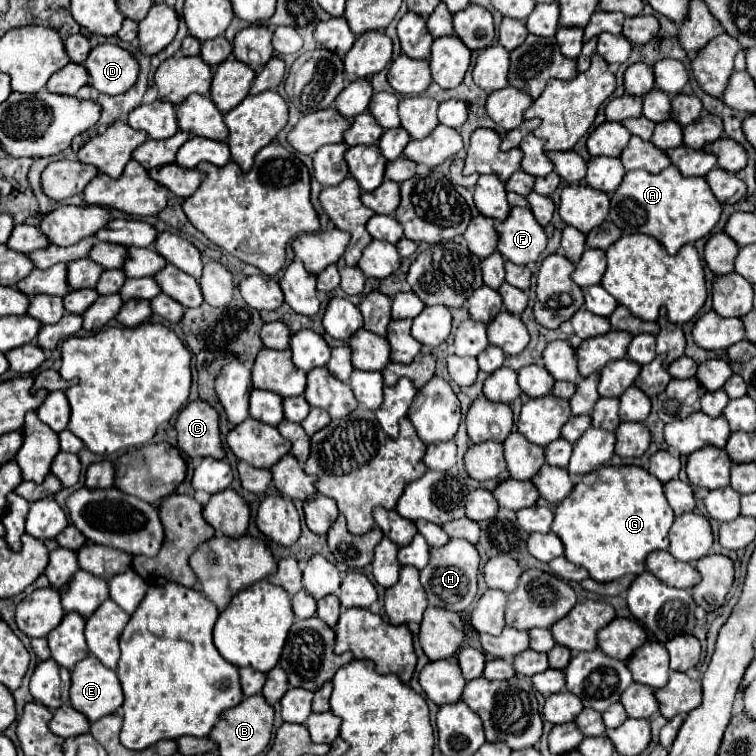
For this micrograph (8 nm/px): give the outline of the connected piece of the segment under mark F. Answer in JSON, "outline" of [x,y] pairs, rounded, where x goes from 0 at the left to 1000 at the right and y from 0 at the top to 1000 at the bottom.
{"outline":[[[679,272],[671,291],[657,294],[655,304],[663,312],[657,331],[679,349],[710,347],[724,325],[724,310],[700,275]]]}

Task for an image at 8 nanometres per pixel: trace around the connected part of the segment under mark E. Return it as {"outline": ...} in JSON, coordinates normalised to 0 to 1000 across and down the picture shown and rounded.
{"outline":[[[123,865],[107,873],[94,892],[94,931],[99,939],[112,944],[118,955],[126,955],[142,944],[155,942],[155,937],[163,931],[163,913],[155,889],[136,881]]]}

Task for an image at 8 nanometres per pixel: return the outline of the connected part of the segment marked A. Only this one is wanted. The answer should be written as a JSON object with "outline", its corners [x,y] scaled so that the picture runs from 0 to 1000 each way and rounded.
{"outline":[[[885,220],[872,230],[858,230],[856,225],[829,228],[824,246],[808,257],[806,291],[827,310],[845,307],[869,315],[885,336],[896,336],[901,325],[940,310],[951,294],[954,278],[956,272],[943,259],[933,235],[906,235],[893,220]]]}

